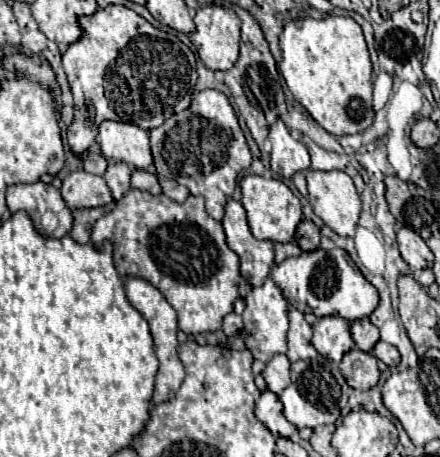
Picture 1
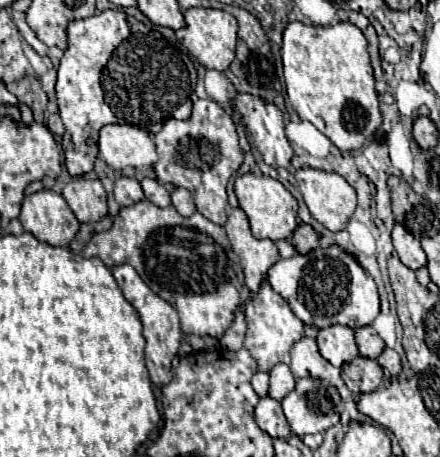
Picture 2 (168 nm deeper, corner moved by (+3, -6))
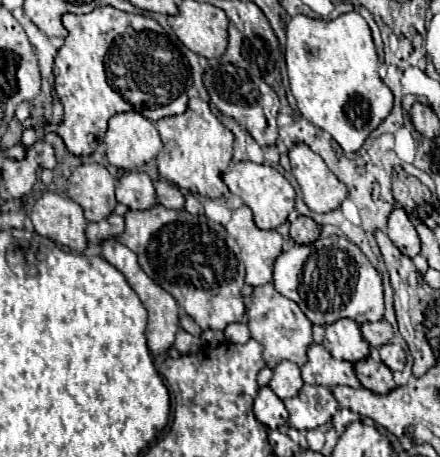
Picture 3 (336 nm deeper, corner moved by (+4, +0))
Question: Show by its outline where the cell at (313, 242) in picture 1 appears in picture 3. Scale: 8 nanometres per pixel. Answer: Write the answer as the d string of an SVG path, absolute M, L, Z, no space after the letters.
M298 215L298 219L292 221L292 225L290 225L290 237L300 245L314 243L318 239L318 235L320 235L320 227L310 217Z

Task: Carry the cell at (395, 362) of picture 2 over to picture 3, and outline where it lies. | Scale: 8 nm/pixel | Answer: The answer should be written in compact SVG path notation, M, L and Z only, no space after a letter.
M386 343L380 347L380 359L392 369L392 371L402 371L406 363L406 353L398 343Z

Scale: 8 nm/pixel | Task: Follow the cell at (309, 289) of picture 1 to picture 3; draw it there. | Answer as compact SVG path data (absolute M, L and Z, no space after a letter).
M334 235L310 245L294 245L280 253L274 263L274 287L280 295L298 303L316 325L328 325L344 317L362 325L366 321L380 321L384 315L382 279L366 255L346 237Z

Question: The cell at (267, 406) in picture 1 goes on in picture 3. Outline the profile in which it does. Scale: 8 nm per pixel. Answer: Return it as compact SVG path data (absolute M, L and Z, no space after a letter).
M262 387L258 391L254 399L254 415L268 429L278 429L288 421L288 411L282 399L270 387Z

